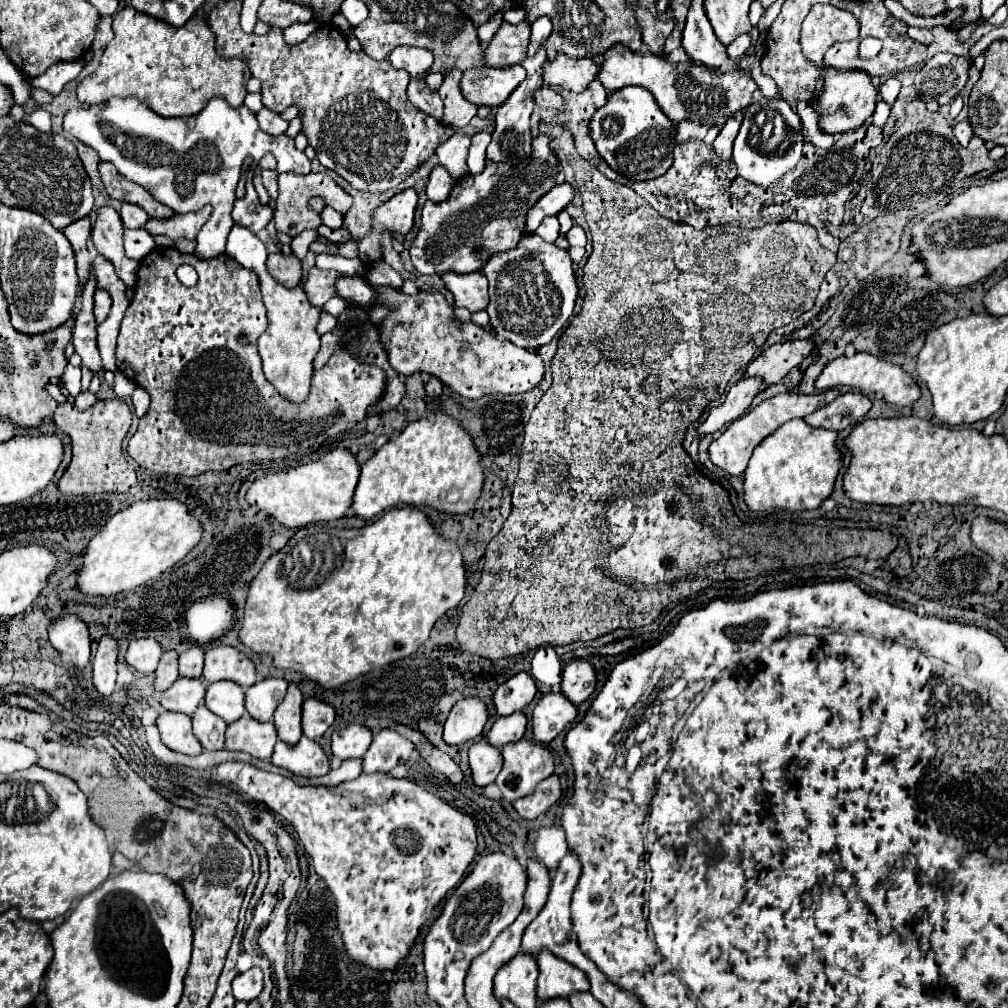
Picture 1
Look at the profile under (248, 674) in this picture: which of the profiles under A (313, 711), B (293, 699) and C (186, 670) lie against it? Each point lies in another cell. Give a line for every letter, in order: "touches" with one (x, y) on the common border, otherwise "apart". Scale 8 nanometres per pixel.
A: apart
B: apart
C: touches (204, 661)

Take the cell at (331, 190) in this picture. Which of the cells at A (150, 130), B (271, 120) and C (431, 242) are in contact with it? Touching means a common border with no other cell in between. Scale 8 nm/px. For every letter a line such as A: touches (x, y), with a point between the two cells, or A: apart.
A: touches (286, 172)
B: apart
C: apart

